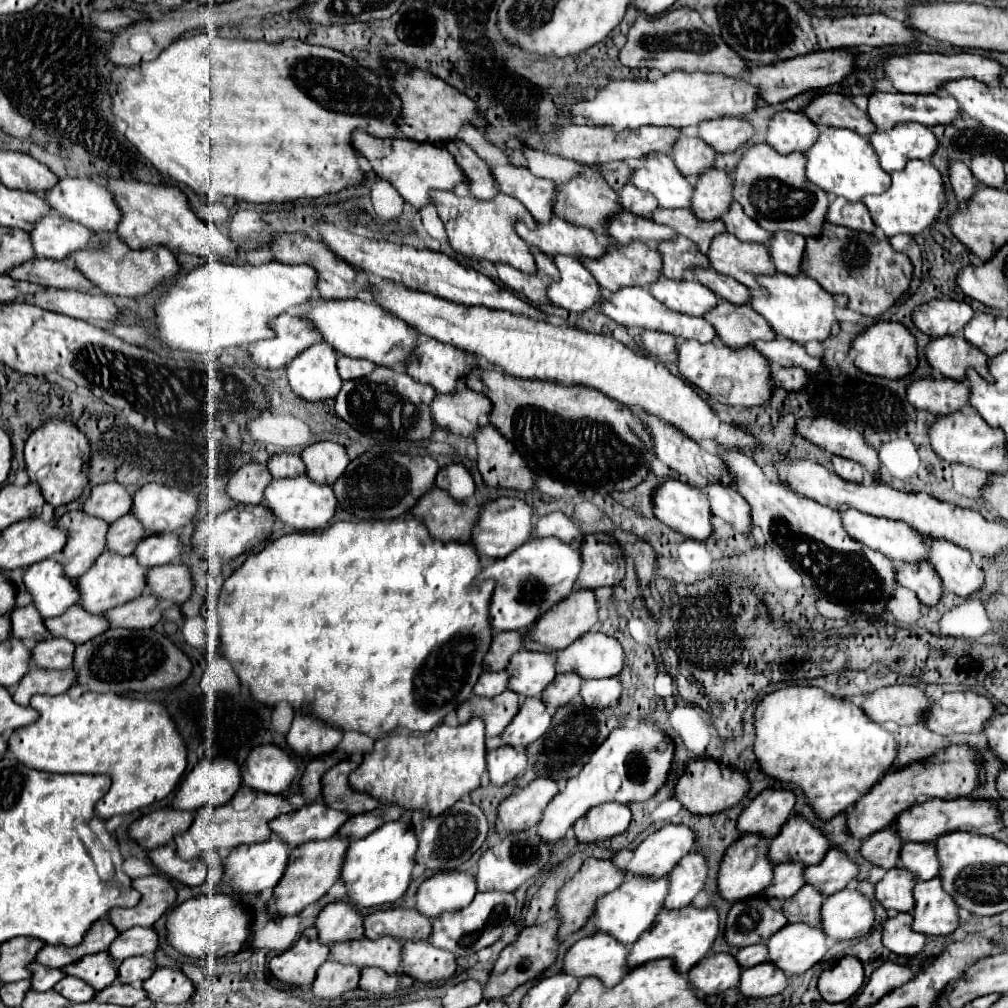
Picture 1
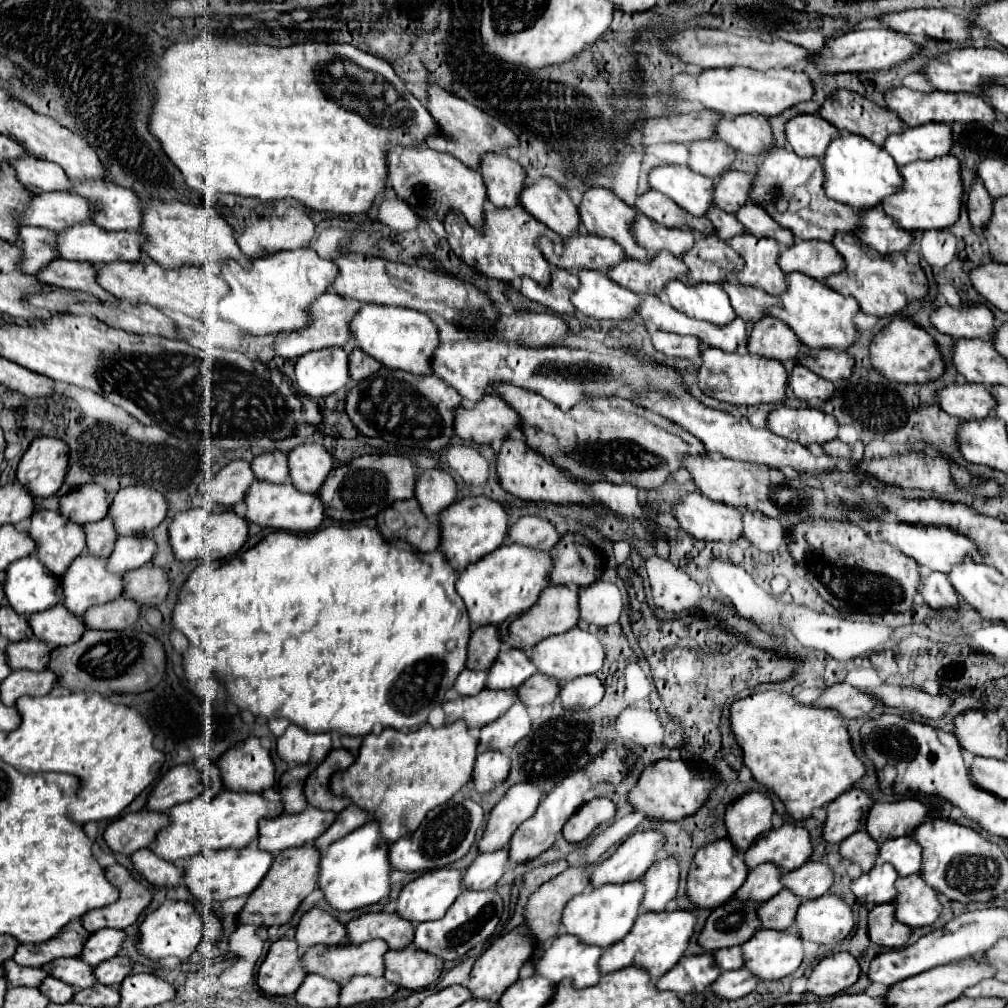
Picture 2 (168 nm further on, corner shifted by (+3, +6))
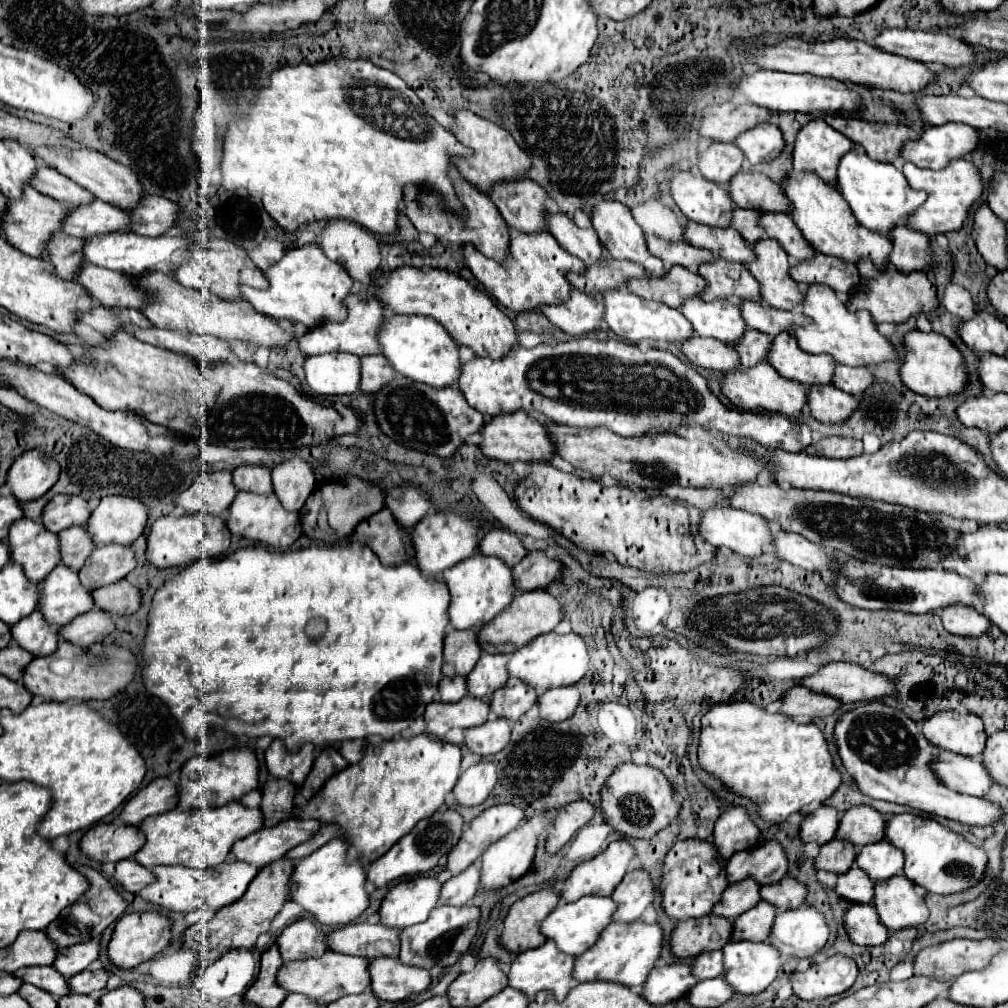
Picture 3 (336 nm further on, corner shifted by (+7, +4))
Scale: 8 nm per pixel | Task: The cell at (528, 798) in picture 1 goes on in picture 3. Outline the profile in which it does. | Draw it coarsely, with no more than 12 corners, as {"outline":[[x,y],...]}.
{"outline":[[517,805],[485,809],[449,853],[445,869],[459,875],[491,843],[521,823]]}

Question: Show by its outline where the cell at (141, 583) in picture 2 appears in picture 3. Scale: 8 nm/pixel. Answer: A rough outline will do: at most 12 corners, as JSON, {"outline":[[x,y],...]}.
{"outline":[[127,579],[91,591],[95,607],[133,615],[141,593]]}

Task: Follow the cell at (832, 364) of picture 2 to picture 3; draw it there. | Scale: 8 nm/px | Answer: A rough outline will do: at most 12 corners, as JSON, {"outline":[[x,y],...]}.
{"outline":[[837,365],[833,385],[861,395],[873,385],[867,367]]}

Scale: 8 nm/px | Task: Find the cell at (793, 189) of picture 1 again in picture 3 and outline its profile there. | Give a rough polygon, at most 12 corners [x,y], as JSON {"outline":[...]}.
{"outline":[[813,173],[783,187],[819,253],[889,269],[891,239],[859,225]]}

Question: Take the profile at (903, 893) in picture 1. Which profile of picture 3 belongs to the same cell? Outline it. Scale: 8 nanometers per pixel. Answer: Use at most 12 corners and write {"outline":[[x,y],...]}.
{"outline":[[853,865],[835,893],[851,903],[873,901],[873,881]]}

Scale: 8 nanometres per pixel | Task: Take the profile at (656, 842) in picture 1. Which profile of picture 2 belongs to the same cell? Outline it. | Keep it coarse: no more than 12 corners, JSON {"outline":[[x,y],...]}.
{"outline":[[661,831],[633,833],[593,871],[591,887],[641,879],[665,849]]}

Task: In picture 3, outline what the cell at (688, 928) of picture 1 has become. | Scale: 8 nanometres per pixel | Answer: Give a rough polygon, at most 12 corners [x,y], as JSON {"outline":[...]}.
{"outline":[[611,923],[573,979],[641,987],[661,953],[657,923]]}

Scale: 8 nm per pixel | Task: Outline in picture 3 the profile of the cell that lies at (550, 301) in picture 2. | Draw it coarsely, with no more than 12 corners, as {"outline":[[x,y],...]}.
{"outline":[[571,291],[541,313],[561,331],[583,335],[603,325],[603,303]]}

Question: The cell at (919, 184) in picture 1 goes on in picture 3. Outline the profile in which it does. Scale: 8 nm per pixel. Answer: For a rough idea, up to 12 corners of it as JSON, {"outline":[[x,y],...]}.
{"outline":[[967,159],[941,171],[905,163],[927,201],[909,227],[957,231],[983,195],[981,171]]}

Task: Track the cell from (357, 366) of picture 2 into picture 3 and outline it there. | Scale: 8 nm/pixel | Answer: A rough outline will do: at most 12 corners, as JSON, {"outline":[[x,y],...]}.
{"outline":[[385,355],[361,357],[361,391],[377,393],[397,373]]}

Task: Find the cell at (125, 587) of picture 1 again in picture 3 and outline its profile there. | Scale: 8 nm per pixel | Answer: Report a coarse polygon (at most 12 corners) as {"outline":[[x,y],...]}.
{"outline":[[57,565],[41,583],[39,611],[61,627],[95,607],[75,571]]}

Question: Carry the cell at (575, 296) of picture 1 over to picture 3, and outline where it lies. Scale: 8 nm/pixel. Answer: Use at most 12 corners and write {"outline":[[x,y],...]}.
{"outline":[[625,289],[603,293],[603,321],[627,341],[681,345],[693,327],[679,309]]}

